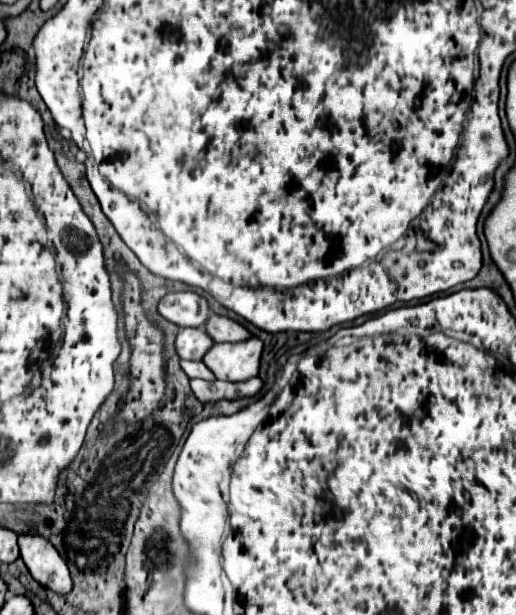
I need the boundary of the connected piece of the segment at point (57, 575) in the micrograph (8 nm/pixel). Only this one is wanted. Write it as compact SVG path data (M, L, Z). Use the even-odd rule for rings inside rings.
M19 536L19 550L31 576L41 586L53 590L59 596L65 596L73 590L73 580L65 560L49 542L45 542L45 538Z

